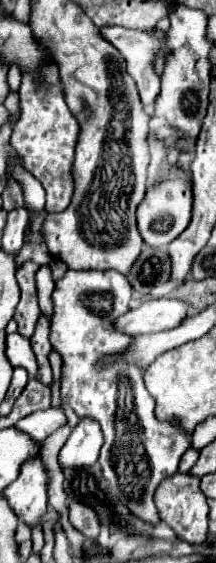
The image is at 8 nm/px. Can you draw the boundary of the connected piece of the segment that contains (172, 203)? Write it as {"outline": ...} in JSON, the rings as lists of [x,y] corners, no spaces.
{"outline":[[[169,178],[149,186],[145,200],[137,208],[137,226],[143,242],[147,246],[161,248],[167,246],[171,240],[175,240],[191,220],[191,202],[193,202],[191,186],[179,178]]]}

